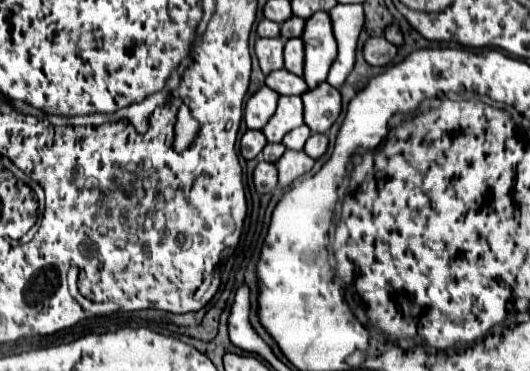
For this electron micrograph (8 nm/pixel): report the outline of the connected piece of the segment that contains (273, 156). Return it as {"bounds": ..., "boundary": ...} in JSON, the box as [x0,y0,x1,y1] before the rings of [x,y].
{"bounds":[262,144,284,162],"boundary":[[[266,144],[262,150],[262,158],[266,162],[278,162],[278,158],[284,154],[284,146],[282,144]]]}

